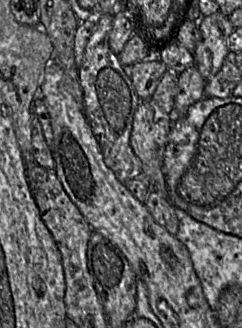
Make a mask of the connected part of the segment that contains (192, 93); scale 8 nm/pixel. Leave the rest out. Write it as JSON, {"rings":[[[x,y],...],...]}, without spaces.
{"rings":[[[192,65],[179,73],[176,80],[174,117],[180,117],[186,114],[191,105],[205,97],[206,80],[202,77],[196,65]]]}

